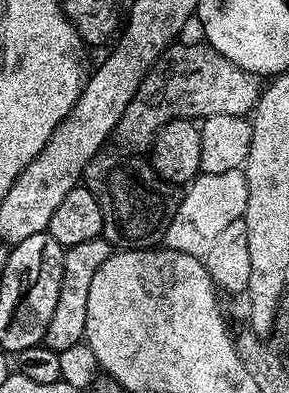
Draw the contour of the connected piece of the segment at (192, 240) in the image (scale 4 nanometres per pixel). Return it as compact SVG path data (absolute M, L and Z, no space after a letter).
M245 169L199 173L178 199L176 216L172 216L172 224L164 239L165 249L205 259L206 253L212 249L212 244L216 244L216 239L224 233L224 228L228 228L232 220L245 215L247 204L248 180Z

